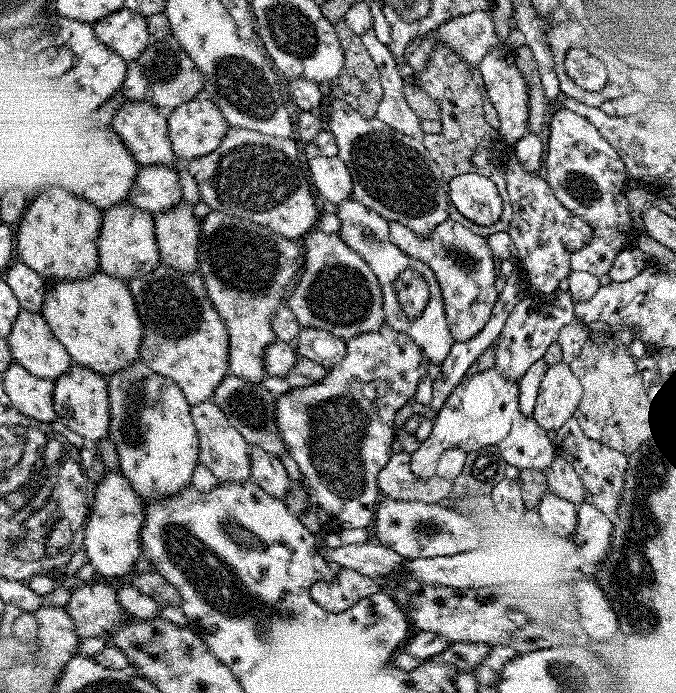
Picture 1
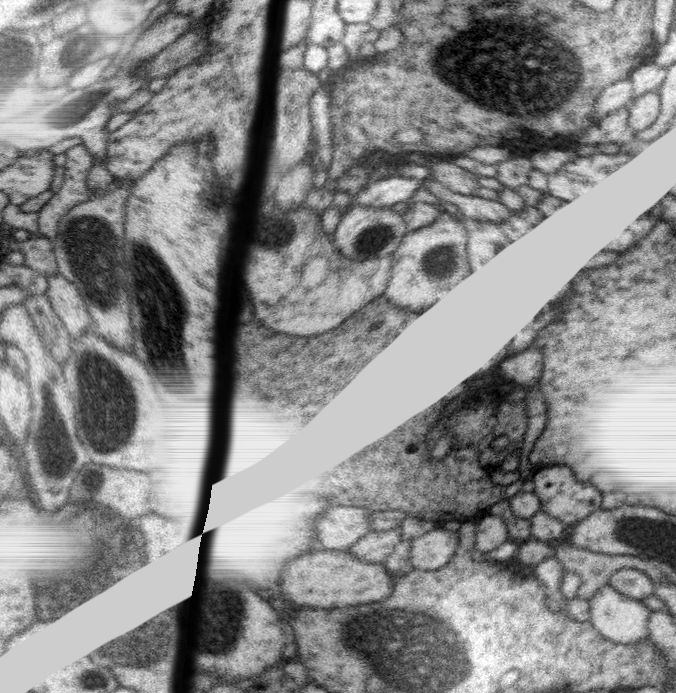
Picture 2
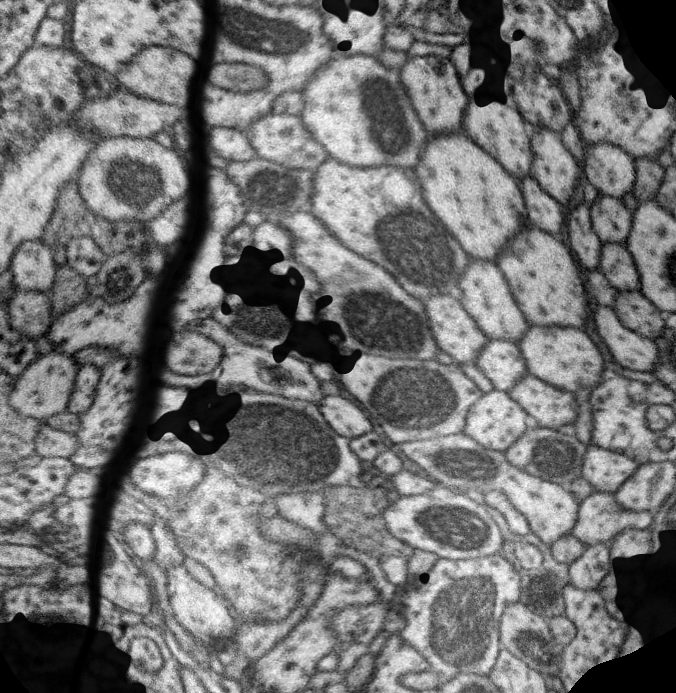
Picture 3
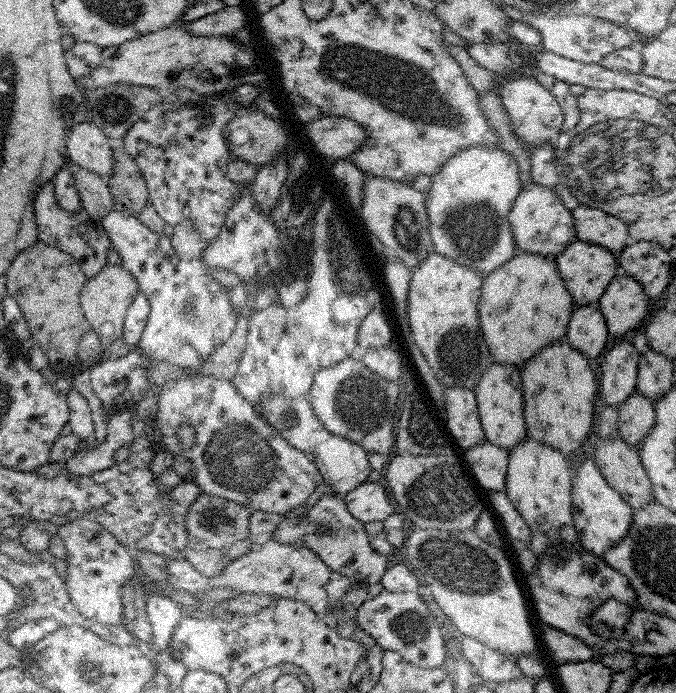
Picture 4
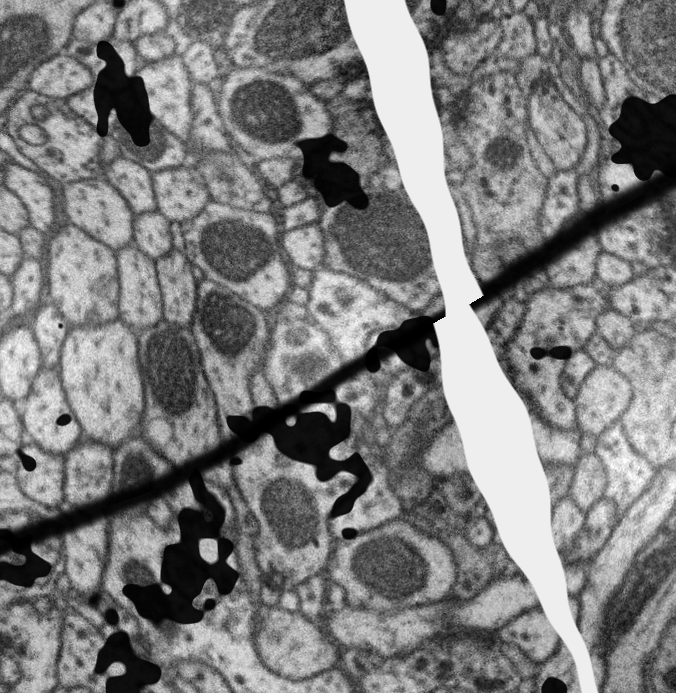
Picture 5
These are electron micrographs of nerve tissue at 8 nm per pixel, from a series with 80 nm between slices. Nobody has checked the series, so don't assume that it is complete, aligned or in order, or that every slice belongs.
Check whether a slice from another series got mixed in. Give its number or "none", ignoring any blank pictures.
2

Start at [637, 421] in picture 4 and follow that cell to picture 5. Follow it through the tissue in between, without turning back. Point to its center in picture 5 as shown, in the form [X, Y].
[6, 253]

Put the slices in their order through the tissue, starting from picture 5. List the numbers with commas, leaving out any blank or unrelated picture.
5, 3, 1, 4

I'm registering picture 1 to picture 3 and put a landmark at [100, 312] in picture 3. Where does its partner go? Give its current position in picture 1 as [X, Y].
[507, 448]

